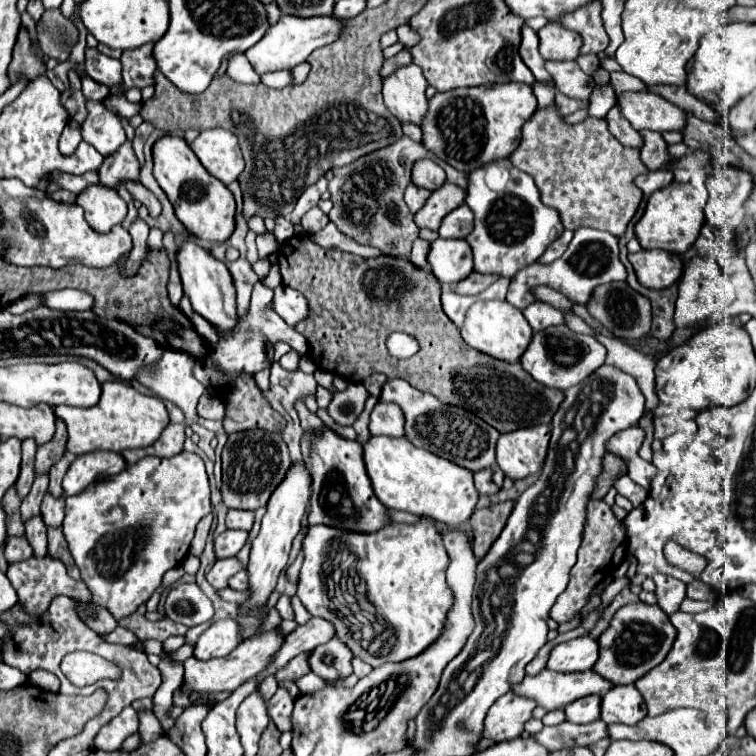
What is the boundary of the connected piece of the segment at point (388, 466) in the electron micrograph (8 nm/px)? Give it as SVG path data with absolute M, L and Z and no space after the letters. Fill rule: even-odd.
M370 437L370 441L364 445L364 463L376 497L388 509L426 515L452 527L468 523L476 509L480 495L474 487L472 473L452 461L444 461L442 457L432 455L426 449L414 447L404 437Z

